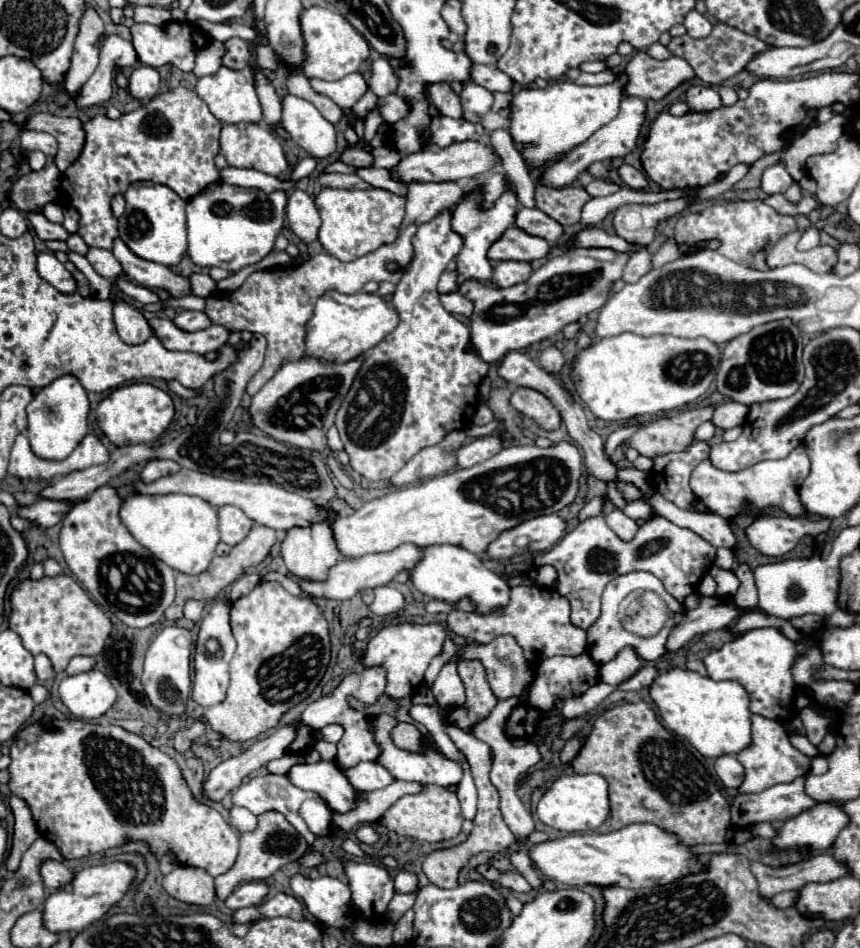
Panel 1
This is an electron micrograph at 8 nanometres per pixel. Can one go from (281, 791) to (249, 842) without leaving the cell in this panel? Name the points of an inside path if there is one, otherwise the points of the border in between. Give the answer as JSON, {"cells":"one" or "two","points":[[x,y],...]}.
{"cells":"two","points":[[257,816],[266,811],[279,811],[283,813],[286,819],[296,828],[296,831],[309,844]]}

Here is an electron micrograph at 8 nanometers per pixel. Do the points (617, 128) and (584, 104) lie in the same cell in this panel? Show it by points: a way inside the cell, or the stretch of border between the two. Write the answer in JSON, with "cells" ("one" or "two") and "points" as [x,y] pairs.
{"cells":"two","points":[[545,167],[551,162],[563,159],[574,147],[587,141],[600,127],[610,123],[618,115],[620,101],[624,95]]}

